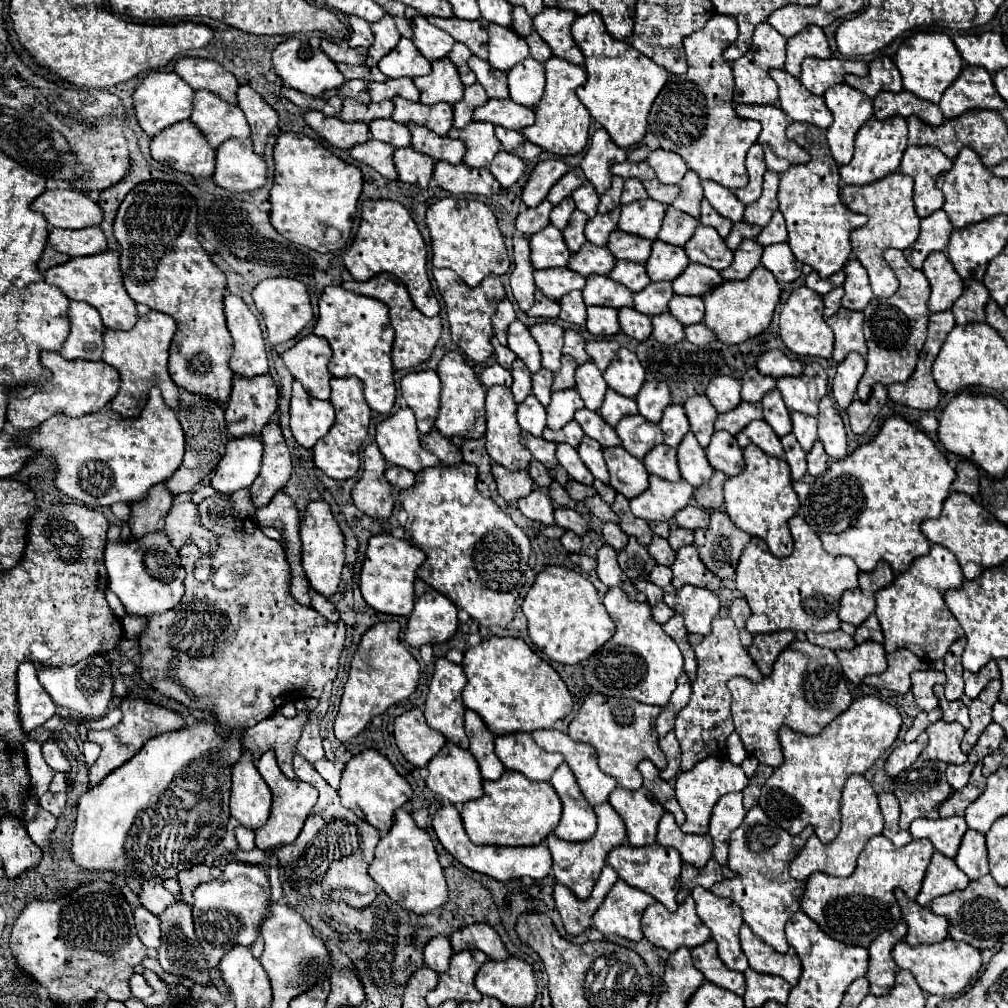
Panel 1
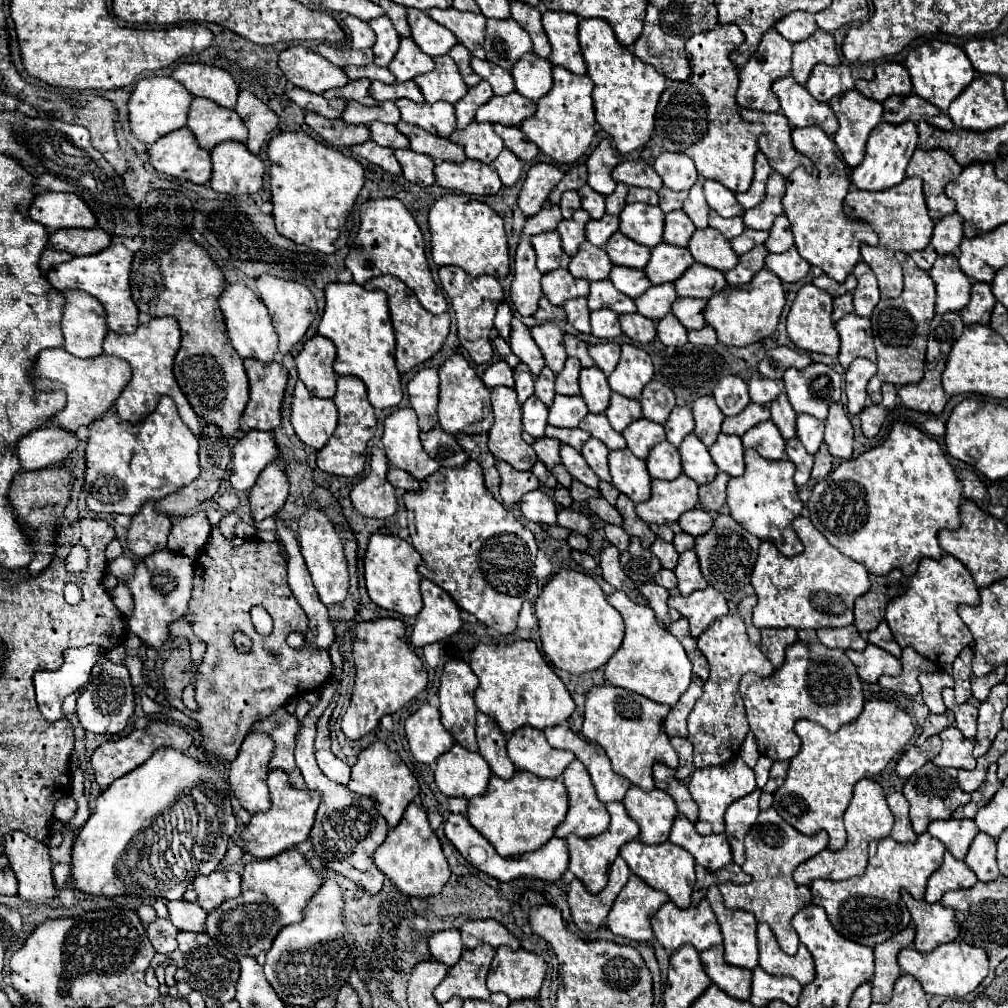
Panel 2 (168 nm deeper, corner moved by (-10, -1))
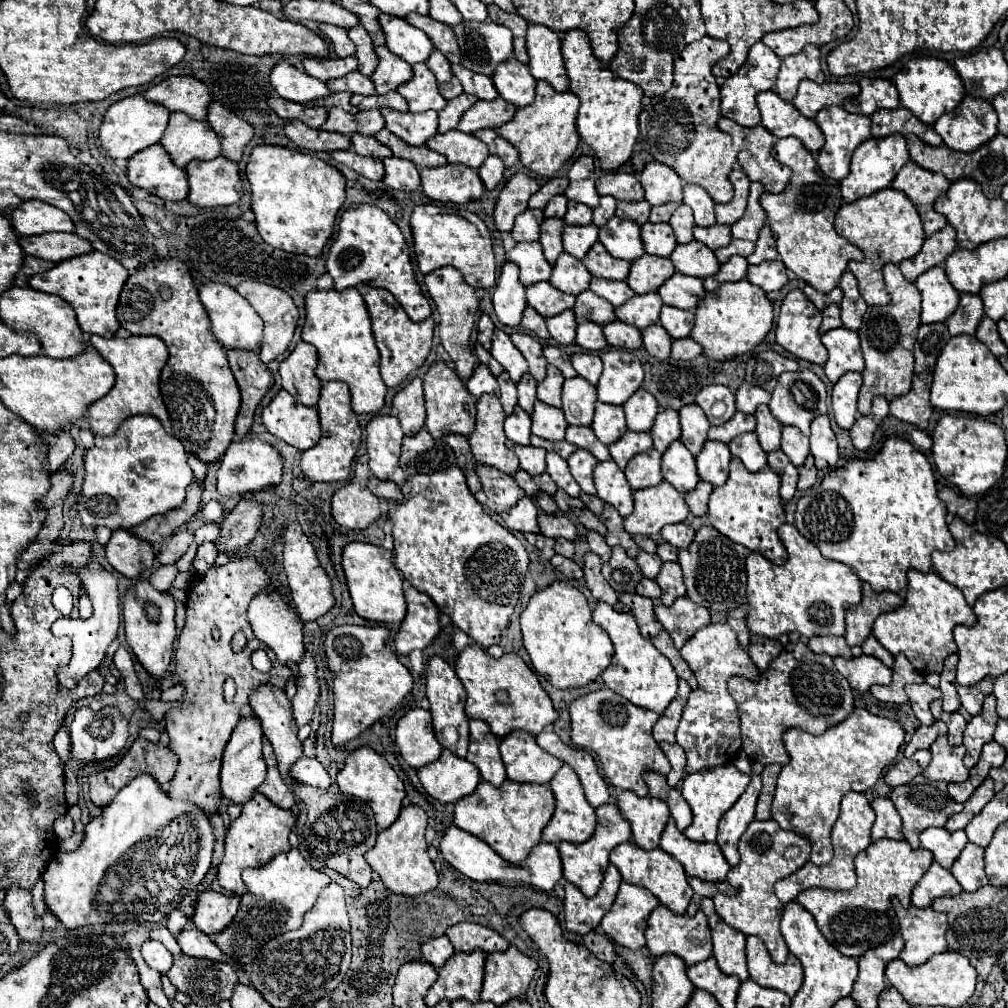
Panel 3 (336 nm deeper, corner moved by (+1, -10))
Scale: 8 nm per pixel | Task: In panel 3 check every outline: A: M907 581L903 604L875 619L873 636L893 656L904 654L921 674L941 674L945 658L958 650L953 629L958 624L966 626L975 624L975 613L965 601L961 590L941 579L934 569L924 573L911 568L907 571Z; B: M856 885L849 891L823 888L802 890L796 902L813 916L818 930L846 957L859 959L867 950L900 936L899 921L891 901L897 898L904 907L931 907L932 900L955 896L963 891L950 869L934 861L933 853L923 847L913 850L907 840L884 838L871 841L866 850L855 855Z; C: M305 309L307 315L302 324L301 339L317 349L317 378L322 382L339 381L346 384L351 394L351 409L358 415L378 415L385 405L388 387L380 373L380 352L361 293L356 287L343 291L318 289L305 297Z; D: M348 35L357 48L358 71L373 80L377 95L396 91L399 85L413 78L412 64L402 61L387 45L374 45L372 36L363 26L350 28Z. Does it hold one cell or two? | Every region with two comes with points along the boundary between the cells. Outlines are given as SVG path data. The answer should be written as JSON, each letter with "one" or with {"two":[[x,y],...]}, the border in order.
{"A":"one","B":{"two":[[934,861],[912,888],[910,895],[911,904]]},"C":"one","D":{"two":[[375,45],[374,52],[378,62],[371,76]]}}

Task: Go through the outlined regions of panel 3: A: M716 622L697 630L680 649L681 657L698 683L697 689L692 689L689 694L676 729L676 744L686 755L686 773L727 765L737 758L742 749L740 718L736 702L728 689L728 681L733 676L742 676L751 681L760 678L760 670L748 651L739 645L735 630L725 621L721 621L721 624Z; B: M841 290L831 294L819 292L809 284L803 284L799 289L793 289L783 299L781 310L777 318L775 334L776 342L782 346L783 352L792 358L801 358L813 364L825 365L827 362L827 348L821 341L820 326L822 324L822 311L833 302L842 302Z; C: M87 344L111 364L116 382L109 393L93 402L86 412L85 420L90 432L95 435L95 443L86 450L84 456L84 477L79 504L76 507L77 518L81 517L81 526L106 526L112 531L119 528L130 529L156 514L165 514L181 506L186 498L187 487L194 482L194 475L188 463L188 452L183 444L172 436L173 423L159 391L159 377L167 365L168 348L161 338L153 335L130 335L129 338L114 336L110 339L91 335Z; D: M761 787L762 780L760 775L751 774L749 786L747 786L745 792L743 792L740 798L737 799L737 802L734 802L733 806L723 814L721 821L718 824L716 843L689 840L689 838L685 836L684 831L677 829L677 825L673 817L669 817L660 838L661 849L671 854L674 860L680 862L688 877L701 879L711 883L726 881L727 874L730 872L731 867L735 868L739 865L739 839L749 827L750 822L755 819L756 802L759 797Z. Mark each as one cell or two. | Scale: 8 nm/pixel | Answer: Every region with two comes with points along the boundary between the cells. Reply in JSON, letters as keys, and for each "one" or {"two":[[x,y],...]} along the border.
{"A":"one","B":{"two":[[801,288],[806,297],[818,309],[822,310]]},"C":{"two":[[171,433],[152,414],[141,413],[129,417],[111,435],[95,435]]},"D":{"two":[[716,843],[723,857],[732,866]]}}

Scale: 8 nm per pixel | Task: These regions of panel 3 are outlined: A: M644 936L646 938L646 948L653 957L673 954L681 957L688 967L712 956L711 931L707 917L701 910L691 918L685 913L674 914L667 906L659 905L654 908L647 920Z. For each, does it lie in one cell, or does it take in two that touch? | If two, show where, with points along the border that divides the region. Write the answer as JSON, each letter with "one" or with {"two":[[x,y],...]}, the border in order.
{"A":"one"}

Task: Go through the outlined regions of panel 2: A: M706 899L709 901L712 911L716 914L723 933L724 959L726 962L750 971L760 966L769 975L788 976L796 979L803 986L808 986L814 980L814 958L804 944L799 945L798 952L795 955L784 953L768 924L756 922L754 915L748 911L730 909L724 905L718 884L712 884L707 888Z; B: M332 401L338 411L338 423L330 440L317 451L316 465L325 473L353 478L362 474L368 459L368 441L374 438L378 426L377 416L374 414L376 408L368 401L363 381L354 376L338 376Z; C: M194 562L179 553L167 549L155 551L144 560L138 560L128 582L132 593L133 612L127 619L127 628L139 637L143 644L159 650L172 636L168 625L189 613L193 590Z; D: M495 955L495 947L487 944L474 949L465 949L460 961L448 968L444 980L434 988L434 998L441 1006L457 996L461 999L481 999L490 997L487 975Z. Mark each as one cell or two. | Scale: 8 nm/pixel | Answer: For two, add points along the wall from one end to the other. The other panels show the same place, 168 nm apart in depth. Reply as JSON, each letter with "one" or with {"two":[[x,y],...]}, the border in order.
{"A":{"two":[[757,922],[756,937],[759,965]]},"B":"one","C":"one","D":"one"}

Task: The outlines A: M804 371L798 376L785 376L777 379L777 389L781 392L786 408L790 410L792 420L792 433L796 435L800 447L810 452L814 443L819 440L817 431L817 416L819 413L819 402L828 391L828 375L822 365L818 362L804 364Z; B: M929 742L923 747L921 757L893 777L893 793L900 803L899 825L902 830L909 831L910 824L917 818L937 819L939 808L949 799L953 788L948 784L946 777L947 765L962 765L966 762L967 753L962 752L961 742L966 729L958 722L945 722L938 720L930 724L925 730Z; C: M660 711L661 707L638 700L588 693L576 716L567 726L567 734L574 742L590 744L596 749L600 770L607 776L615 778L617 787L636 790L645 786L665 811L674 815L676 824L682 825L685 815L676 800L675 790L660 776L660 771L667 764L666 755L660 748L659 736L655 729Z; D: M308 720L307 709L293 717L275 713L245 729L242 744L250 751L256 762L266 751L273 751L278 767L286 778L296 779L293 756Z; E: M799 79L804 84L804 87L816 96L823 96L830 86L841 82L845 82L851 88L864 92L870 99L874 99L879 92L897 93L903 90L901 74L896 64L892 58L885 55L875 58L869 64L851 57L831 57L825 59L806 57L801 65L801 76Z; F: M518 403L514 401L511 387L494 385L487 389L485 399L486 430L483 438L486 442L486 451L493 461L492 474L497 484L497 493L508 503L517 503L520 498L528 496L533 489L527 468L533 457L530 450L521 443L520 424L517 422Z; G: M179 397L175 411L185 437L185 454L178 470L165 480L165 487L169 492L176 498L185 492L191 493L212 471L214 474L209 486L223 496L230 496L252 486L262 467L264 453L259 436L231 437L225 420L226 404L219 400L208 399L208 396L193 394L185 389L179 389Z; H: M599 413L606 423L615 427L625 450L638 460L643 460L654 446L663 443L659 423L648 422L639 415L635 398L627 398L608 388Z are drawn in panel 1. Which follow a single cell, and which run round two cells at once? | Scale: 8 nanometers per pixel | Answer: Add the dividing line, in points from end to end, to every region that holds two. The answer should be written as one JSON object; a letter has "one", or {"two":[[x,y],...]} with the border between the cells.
{"A":{"two":[[791,413],[793,411],[800,411],[816,417]]},"B":{"two":[[920,757],[924,759],[939,759],[947,764]]},"C":{"two":[[659,771],[649,759],[643,759],[636,766],[643,785]]},"D":"one","E":{"two":[[869,64],[865,75],[849,73],[844,78],[845,81]]},"F":{"two":[[493,463],[499,463],[513,470],[526,470]]},"G":{"two":[[231,437],[225,444],[224,452],[217,466],[212,470]]},"H":{"two":[[638,415],[626,415],[614,426]]}}

